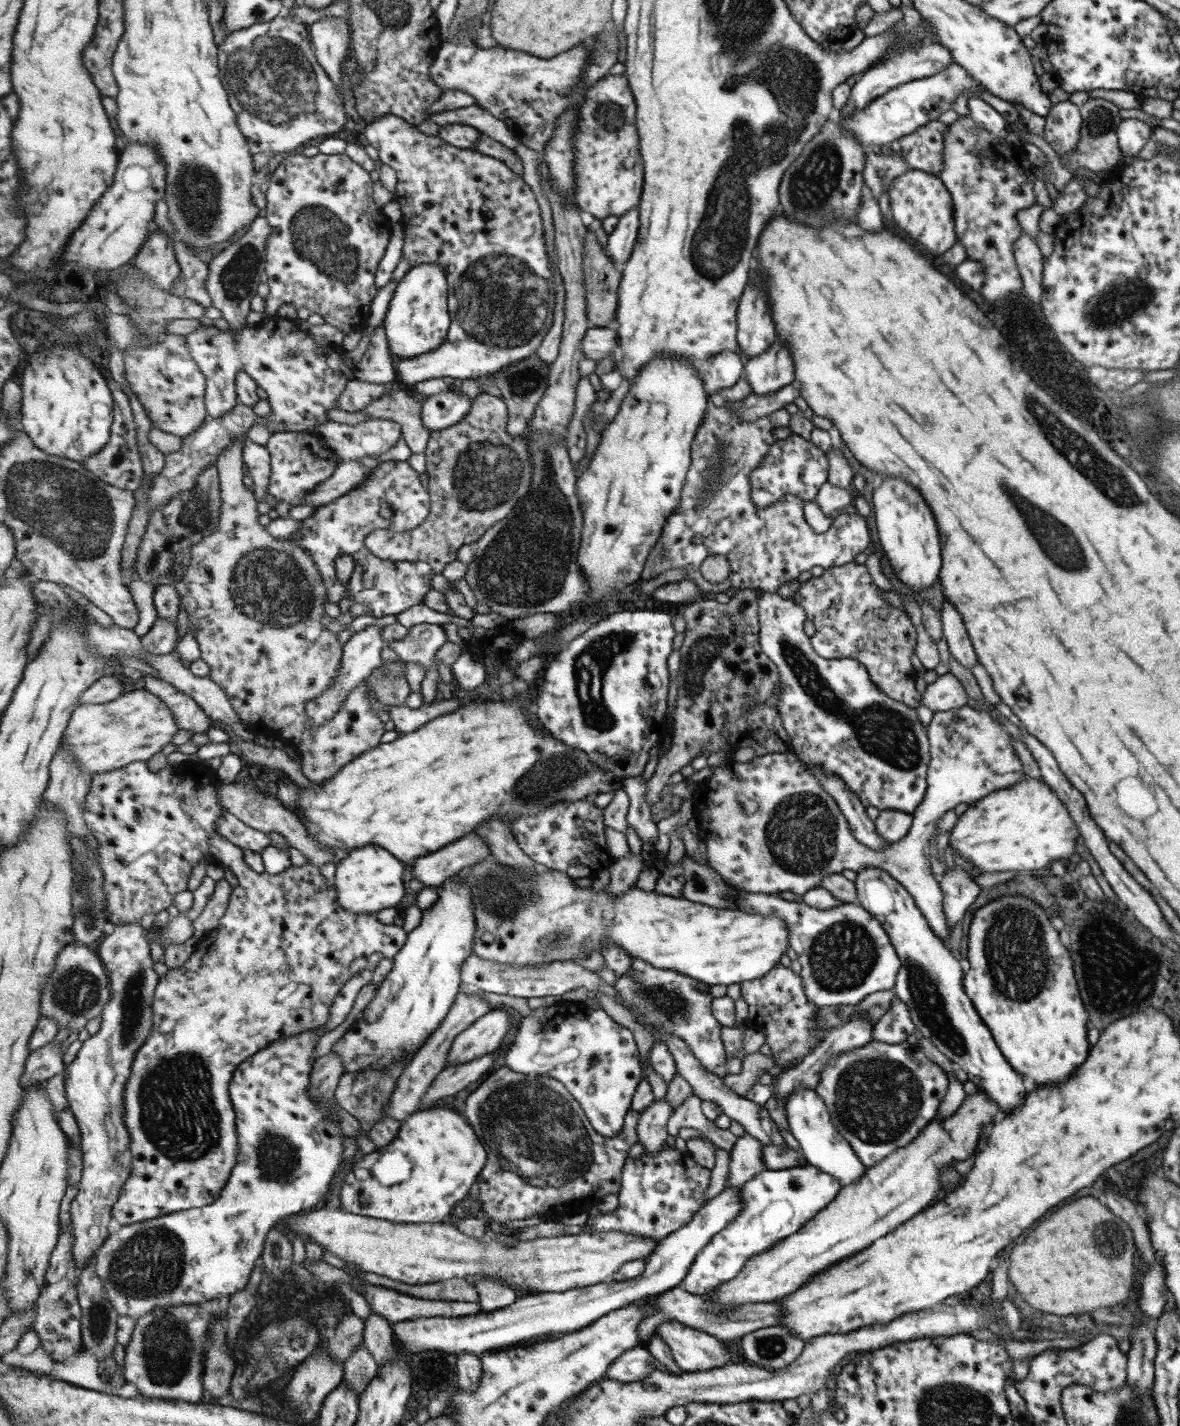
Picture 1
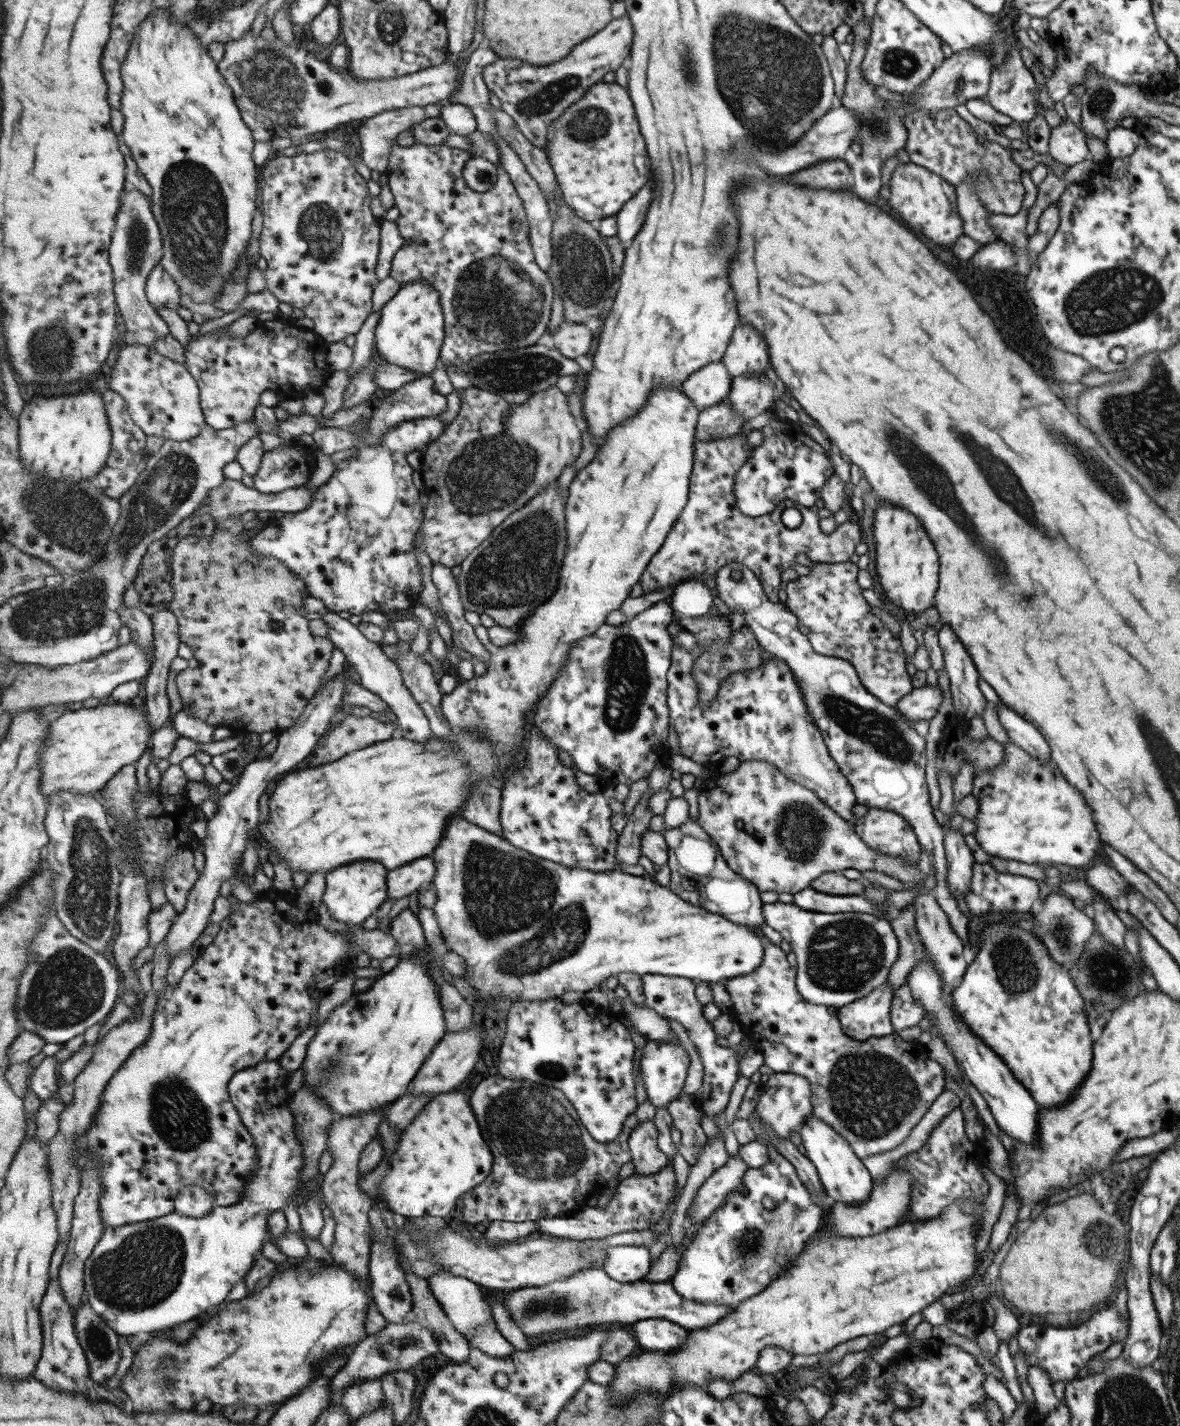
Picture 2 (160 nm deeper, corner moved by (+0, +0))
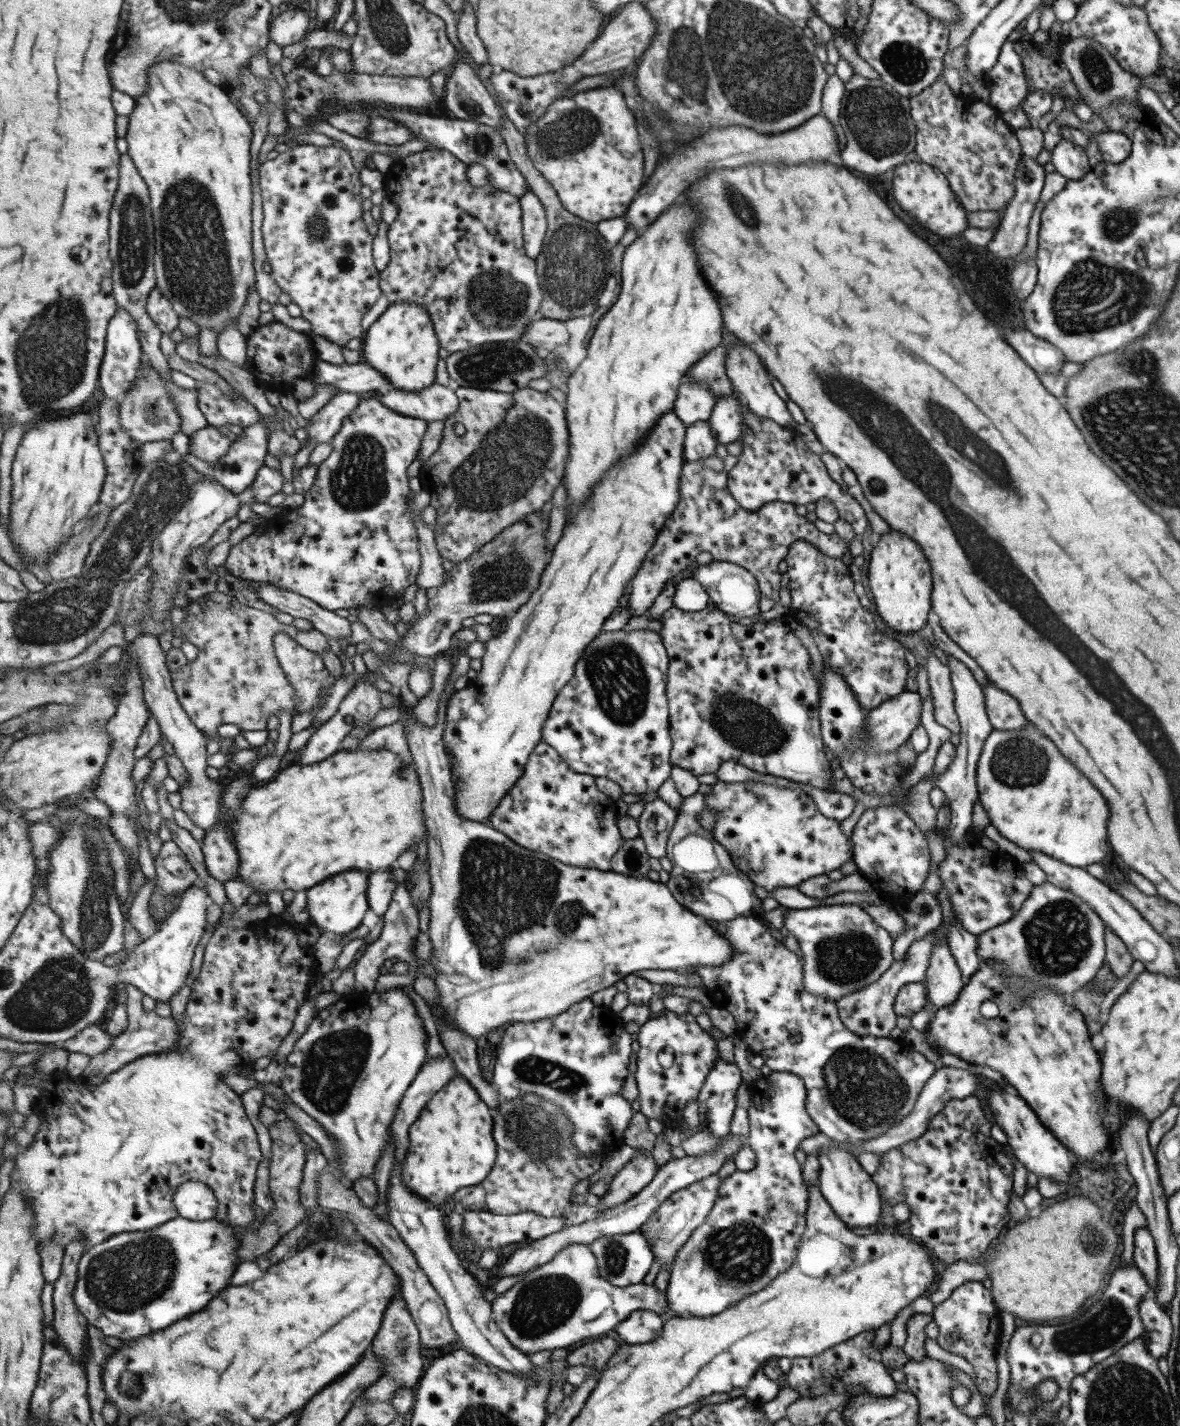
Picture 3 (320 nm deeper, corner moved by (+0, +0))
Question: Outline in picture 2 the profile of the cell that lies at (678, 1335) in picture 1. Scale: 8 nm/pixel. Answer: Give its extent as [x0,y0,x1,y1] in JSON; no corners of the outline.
[628,1317,688,1351]

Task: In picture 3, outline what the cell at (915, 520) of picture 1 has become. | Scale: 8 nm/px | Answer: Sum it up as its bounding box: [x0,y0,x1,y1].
[867,530,931,633]

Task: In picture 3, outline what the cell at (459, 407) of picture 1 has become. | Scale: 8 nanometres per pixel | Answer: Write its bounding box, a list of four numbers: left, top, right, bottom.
[225,398,428,611]

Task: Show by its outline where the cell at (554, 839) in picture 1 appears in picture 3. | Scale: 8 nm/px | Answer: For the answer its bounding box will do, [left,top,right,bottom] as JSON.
[491,740,624,871]

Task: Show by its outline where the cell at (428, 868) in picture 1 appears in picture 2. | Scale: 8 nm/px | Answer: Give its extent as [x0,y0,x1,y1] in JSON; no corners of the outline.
[387,855,436,900]

